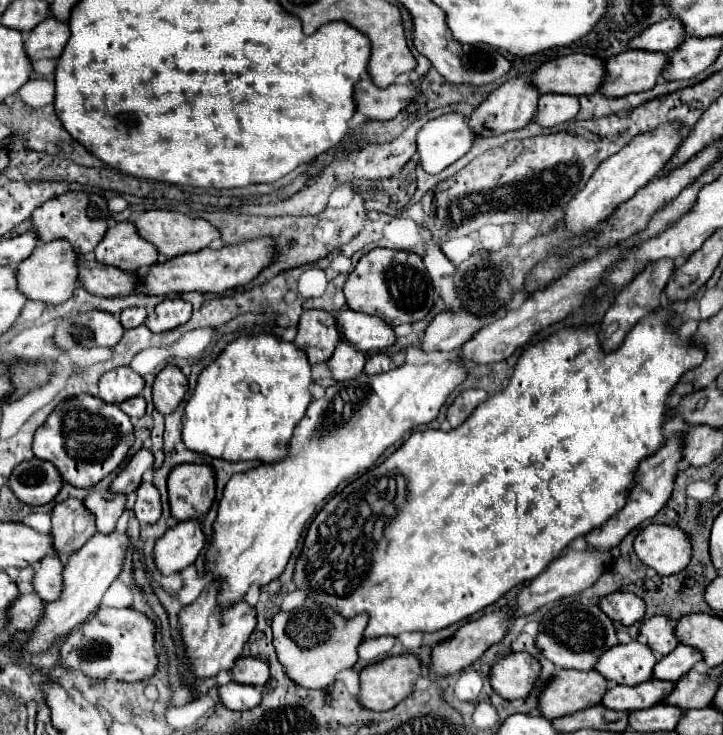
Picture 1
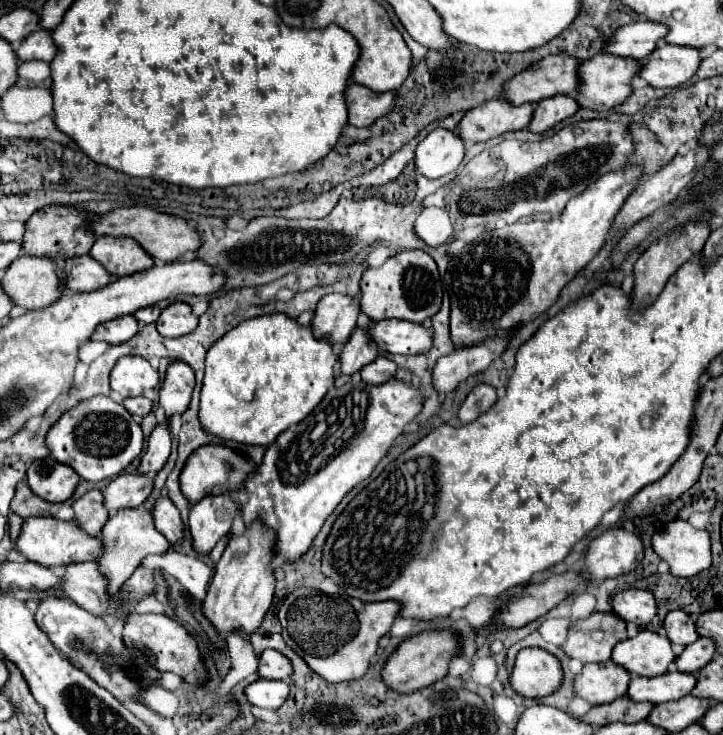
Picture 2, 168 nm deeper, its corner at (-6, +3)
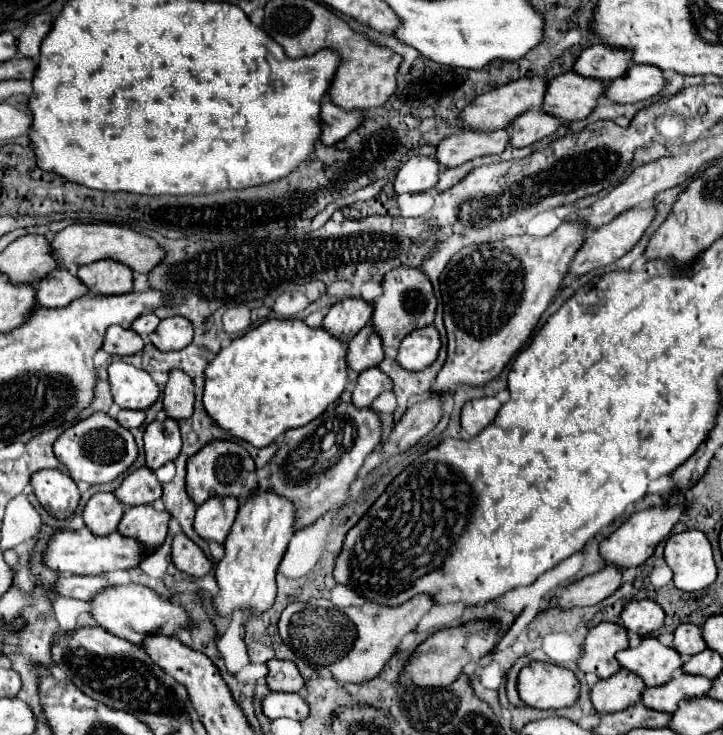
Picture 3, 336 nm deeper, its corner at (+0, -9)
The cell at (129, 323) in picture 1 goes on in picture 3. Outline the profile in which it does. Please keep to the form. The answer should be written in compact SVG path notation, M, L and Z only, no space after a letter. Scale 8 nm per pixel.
M149 312L149 314L143 314L143 316L139 316L133 324L131 324L131 330L135 330L137 334L141 334L141 336L147 336L147 334L151 334L151 332L155 332L155 328L157 328L157 324L159 324L161 320L153 314L153 312Z

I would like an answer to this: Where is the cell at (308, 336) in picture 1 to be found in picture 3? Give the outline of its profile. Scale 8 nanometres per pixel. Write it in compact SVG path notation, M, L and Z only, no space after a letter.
M345 298L333 304L323 320L323 328L333 332L335 338L341 342L349 342L369 320L373 308L361 298Z

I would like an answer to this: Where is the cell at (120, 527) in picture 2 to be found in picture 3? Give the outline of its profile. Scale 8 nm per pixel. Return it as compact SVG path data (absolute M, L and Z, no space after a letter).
M151 506L125 508L117 532L121 536L135 538L143 548L149 548L149 554L153 554L163 546L167 538L169 518L171 516L167 512L157 512Z

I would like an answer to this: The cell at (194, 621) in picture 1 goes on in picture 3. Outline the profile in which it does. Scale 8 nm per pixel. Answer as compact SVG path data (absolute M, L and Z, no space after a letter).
M255 490L245 506L239 508L233 528L225 540L225 556L215 564L215 580L219 592L213 596L213 606L219 616L231 616L233 610L249 610L251 614L265 612L275 602L275 574L287 544L293 536L293 506L277 494Z

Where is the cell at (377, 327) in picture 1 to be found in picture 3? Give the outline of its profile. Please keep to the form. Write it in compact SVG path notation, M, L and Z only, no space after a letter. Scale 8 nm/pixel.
M425 326L413 330L409 336L403 338L395 360L405 370L421 370L433 364L439 348L441 348L439 332L435 330L435 326Z

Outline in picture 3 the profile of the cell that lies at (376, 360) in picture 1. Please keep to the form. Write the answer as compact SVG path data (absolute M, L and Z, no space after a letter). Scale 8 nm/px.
M369 368L369 370L361 372L357 378L357 386L353 390L353 404L357 408L371 406L371 402L381 392L387 392L391 388L393 388L393 384L391 384L389 376L385 376L379 368Z

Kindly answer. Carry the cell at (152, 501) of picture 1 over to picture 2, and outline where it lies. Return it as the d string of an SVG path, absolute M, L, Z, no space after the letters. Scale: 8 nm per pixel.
M157 498L155 508L153 508L153 516L155 516L157 530L161 534L165 534L171 544L177 544L183 540L185 526L179 516L179 510L175 508L175 504L171 504L169 498Z

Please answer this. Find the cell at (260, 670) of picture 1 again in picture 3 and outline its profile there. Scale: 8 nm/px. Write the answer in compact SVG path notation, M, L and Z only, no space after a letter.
M269 660L267 662L269 674L267 674L267 686L269 690L277 692L301 692L305 686L303 676L299 674L297 666L287 660Z

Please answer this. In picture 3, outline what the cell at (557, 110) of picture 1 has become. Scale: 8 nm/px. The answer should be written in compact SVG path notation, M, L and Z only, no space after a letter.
M529 110L523 116L517 116L517 120L511 122L511 146L513 148L525 148L533 142L551 136L559 128L559 120L543 110Z

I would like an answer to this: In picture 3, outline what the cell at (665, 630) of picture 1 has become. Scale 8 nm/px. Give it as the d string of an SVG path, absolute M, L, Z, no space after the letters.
M679 624L675 630L673 648L681 656L693 656L693 654L703 652L707 648L707 644L701 636L701 628L697 628L695 624Z

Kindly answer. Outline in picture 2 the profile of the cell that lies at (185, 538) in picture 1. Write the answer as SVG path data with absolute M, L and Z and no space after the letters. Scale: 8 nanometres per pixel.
M229 494L205 496L199 500L189 514L189 530L193 536L193 548L197 552L211 552L213 546L229 534L233 516L237 512L235 502Z

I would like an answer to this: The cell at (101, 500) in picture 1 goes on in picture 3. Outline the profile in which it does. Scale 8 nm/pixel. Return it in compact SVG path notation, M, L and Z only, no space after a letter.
M143 466L139 470L131 472L113 494L125 506L151 504L157 498L161 498L161 484L155 478L155 474Z

